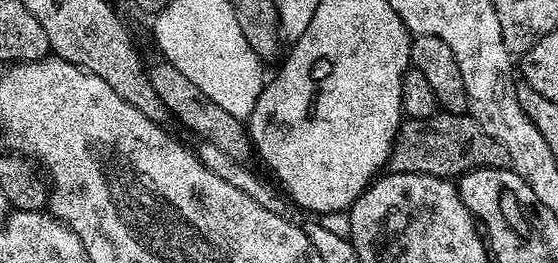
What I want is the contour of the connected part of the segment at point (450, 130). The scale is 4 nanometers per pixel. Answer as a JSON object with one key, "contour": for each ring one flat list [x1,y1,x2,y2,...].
{"contour":[[439,111,428,119,403,119,398,125,398,136,394,141,394,149,390,151,388,168,390,172,422,172,426,176,457,178,463,172,471,172,473,168,510,168,508,150,496,138,492,138,467,114,460,120,454,120,456,114]]}

